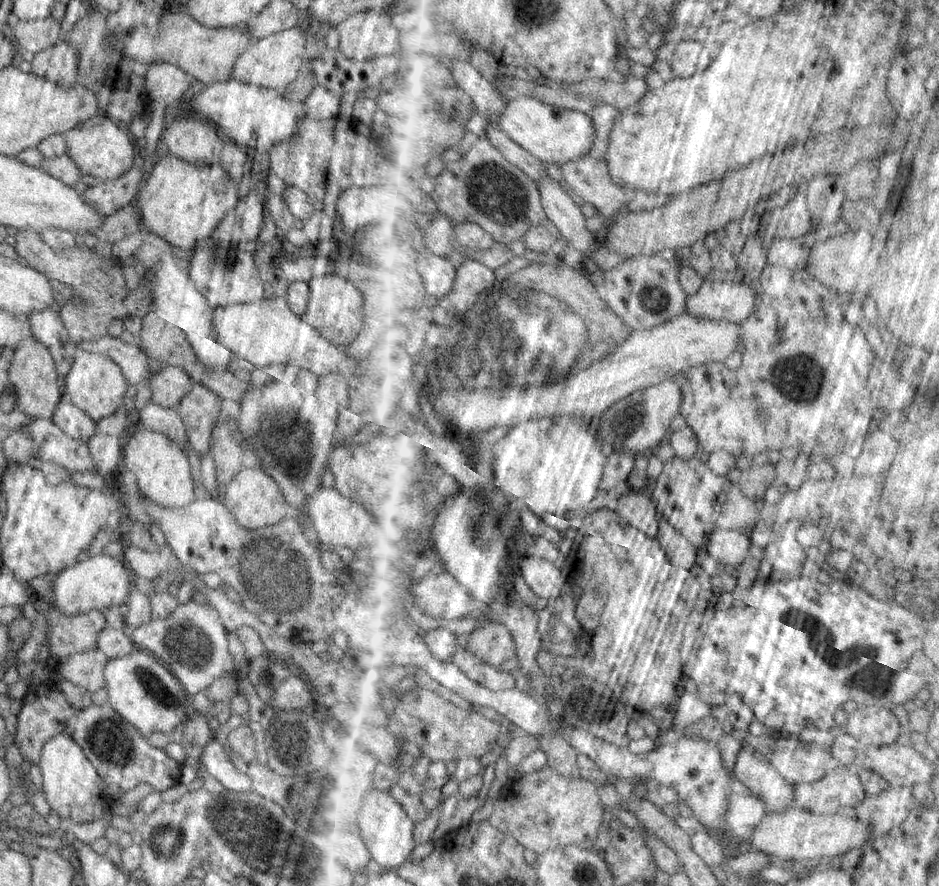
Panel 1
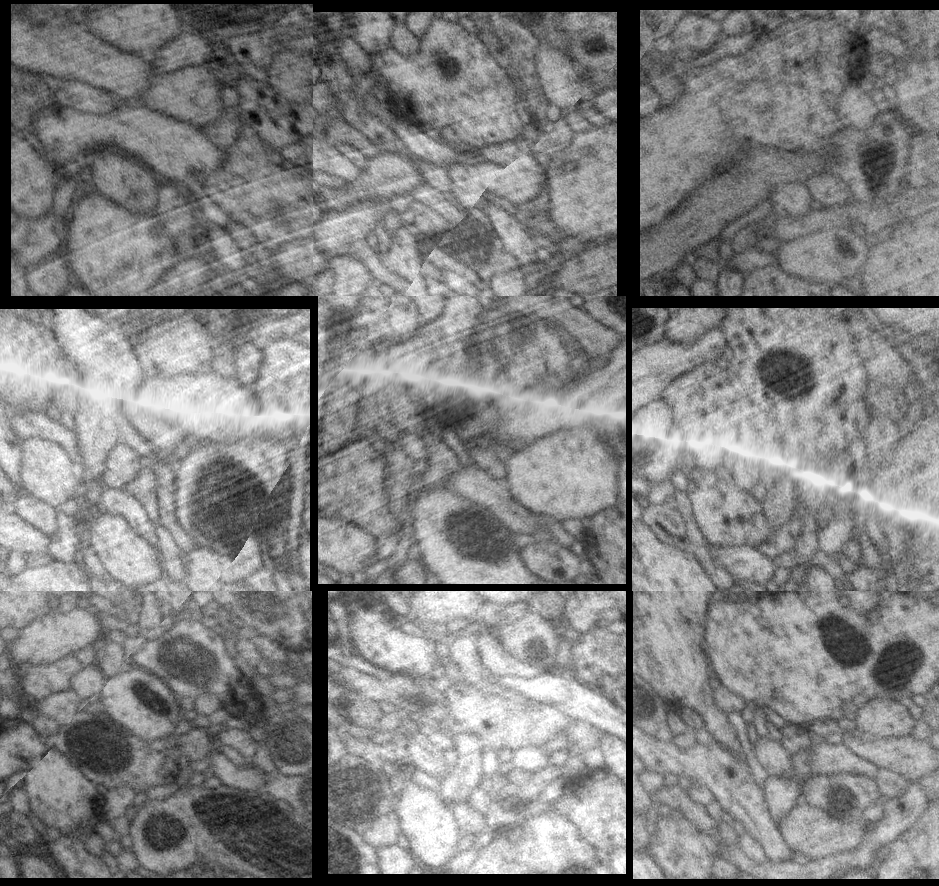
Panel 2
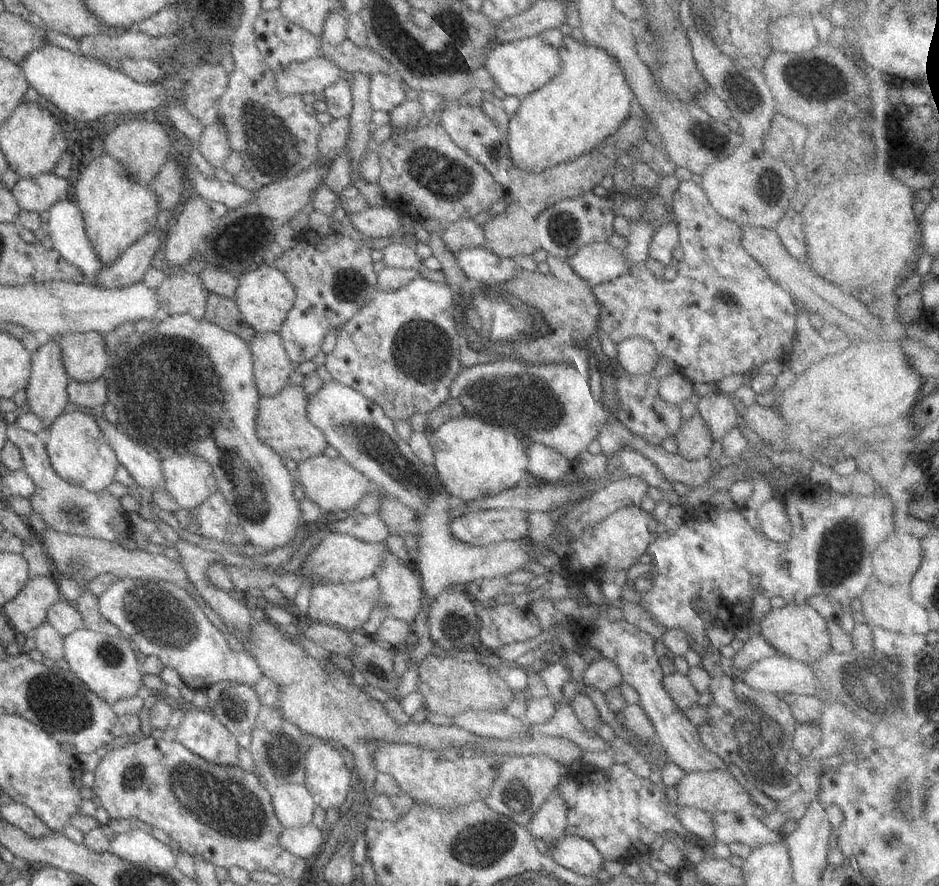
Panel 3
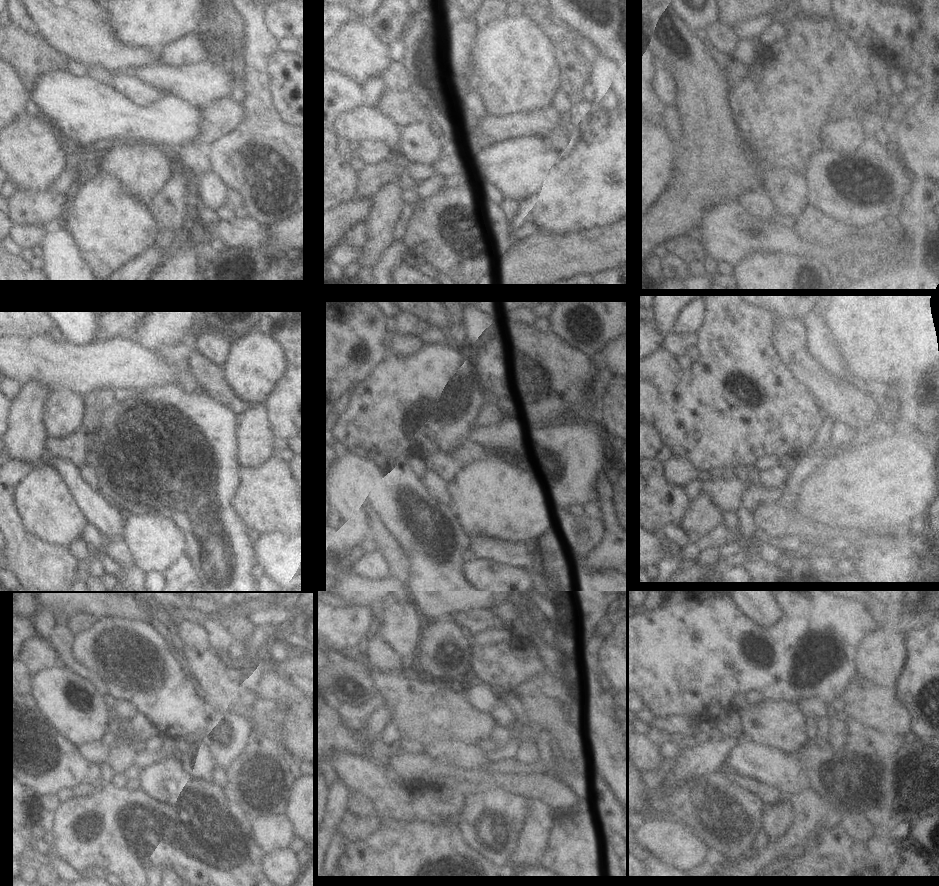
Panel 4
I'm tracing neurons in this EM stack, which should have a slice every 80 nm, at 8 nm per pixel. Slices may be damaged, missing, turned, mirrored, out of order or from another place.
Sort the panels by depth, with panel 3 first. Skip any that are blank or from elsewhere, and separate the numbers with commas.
3, 4, 2, 1

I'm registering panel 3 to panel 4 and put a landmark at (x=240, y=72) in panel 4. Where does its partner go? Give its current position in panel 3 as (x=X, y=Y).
(x=229, y=36)

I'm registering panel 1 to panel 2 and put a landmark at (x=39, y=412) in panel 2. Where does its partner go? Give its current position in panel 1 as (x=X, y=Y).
(x=101, y=333)

